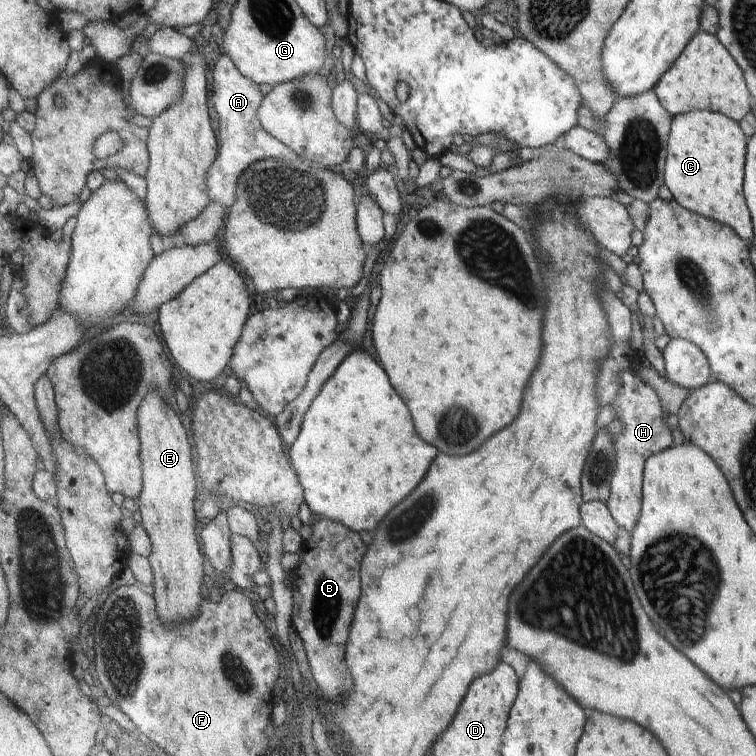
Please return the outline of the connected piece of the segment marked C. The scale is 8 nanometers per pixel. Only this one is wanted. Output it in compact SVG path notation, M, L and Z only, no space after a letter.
M690 110L672 116L667 137L663 184L679 206L729 226L744 241L753 238L742 193L746 138L738 122L719 113Z

